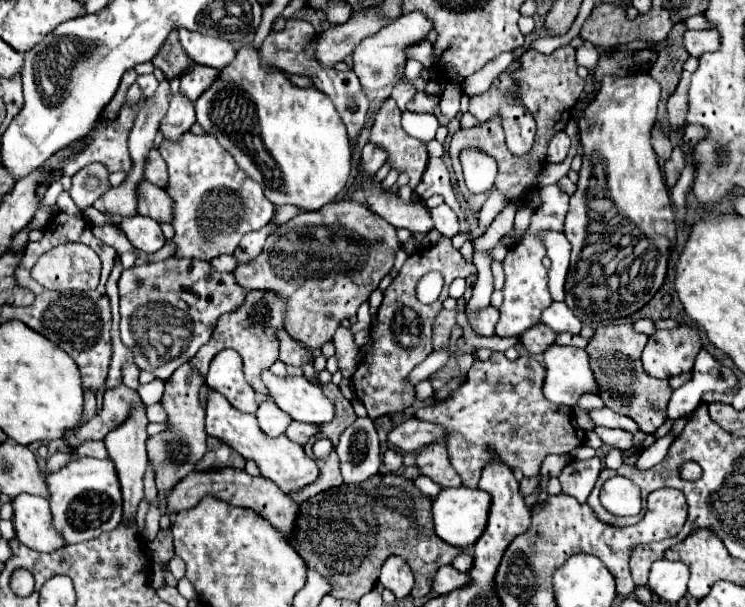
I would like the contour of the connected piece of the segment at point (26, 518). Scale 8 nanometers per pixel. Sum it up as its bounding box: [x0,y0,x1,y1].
[12,494,62,552]

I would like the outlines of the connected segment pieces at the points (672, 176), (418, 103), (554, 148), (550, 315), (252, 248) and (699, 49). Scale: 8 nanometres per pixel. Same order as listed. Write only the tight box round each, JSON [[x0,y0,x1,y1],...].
[[664,146,684,186],[406,92,440,112],[548,130,570,162],[542,302,582,334],[234,220,278,264],[684,30,720,56]]

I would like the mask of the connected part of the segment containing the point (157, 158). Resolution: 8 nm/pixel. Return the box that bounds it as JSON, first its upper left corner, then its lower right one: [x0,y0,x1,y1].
[144,148,168,188]

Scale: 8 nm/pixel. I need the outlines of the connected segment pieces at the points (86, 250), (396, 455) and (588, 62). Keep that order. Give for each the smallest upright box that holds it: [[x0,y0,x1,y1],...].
[[32,242,102,290],[384,450,402,472],[576,42,598,78]]

